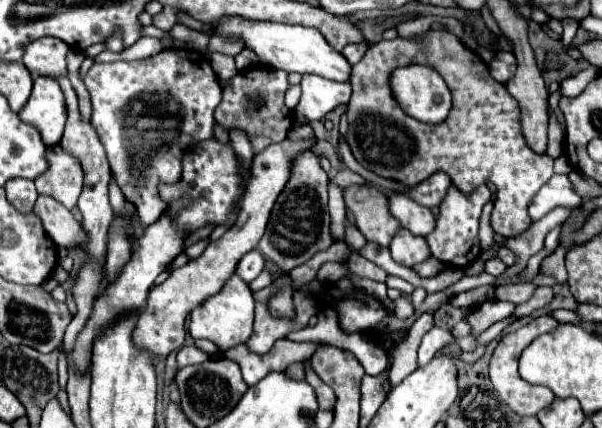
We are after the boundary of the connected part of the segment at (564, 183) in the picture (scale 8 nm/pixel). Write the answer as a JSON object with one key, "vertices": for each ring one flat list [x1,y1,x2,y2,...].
{"vertices":[[554,175,530,201,528,205,528,215,536,221,544,217,548,211,552,211,558,205,580,205,582,199,574,193,572,183,568,175]]}

